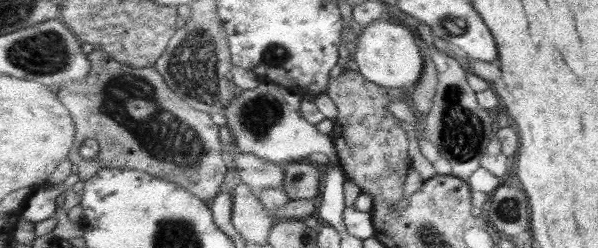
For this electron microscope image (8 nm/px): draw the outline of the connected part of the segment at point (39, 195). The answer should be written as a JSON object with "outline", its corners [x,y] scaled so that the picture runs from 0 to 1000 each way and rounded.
{"outline":[[[127,690],[94,758],[79,762],[70,750],[62,758],[43,819],[37,883],[62,903],[75,883],[90,879],[95,851],[95,794],[110,762],[122,754],[132,726],[135,730],[134,706]]]}

